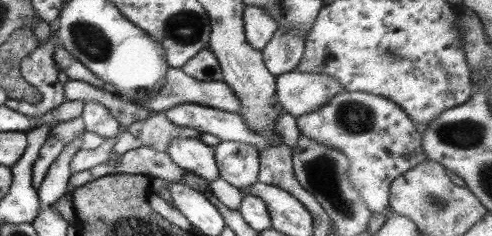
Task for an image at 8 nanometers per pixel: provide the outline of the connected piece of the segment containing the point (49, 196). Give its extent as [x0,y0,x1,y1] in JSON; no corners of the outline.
[36,135,81,208]

